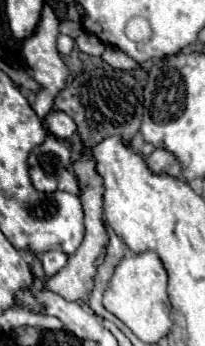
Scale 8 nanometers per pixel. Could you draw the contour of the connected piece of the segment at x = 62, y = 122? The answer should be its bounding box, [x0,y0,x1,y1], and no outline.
[45,110,77,138]

